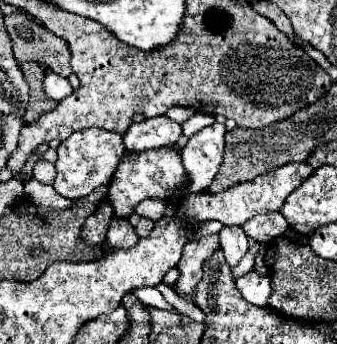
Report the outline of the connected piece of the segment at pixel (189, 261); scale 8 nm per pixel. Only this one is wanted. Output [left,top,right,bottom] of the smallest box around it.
[174,235,220,303]

